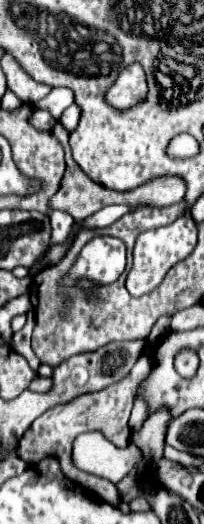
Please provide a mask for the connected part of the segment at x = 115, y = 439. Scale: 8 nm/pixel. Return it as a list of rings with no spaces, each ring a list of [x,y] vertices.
[[[143,355],[135,363],[130,374],[122,381],[101,391],[80,395],[72,403],[66,403],[66,405],[58,407],[58,419],[48,421],[48,431],[28,431],[28,433],[24,433],[24,437],[20,439],[20,449],[18,449],[20,457],[28,465],[34,465],[36,461],[42,461],[44,457],[56,457],[68,479],[76,481],[78,485],[84,485],[84,489],[90,489],[88,473],[80,471],[72,463],[72,443],[74,443],[76,435],[86,433],[86,431],[100,431],[116,447],[126,447],[130,443],[128,417],[130,417],[130,411],[132,411],[136,385],[139,385],[148,376],[151,368],[152,357]]]

